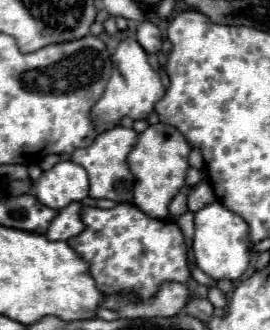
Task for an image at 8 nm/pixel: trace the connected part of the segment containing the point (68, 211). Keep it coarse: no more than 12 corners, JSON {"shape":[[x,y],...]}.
{"shape":[[71,202],[53,218],[45,236],[69,240],[83,232],[80,202]]}

